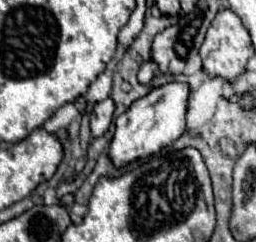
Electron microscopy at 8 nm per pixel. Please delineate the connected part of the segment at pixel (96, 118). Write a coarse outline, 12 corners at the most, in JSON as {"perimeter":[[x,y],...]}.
{"perimeter":[[111,97],[99,101],[91,113],[91,135],[103,135],[113,119]]}

